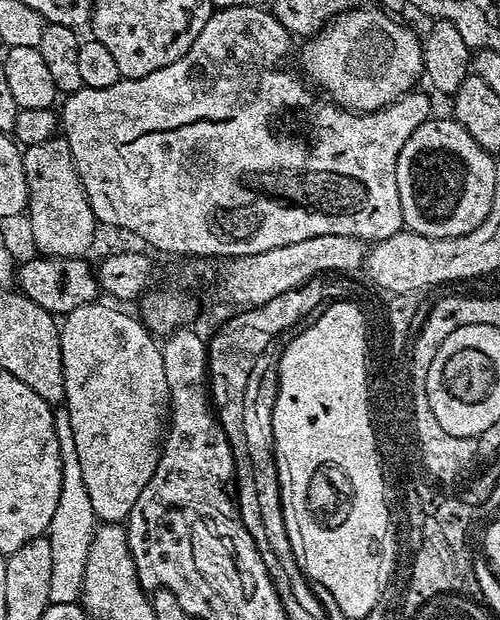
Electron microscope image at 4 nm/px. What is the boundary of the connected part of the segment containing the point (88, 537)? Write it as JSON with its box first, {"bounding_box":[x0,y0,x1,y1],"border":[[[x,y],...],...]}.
{"bounding_box":[47,406,98,604],"border":[[[60,406],[54,412],[54,430],[58,434],[58,446],[62,458],[62,494],[58,494],[58,506],[54,518],[50,518],[47,538],[52,552],[49,604],[75,604],[80,600],[82,578],[86,574],[86,554],[90,554],[90,542],[94,538],[98,521],[86,482],[82,482],[82,465],[78,462],[78,449],[74,447],[74,430],[70,427],[70,414]]]}

